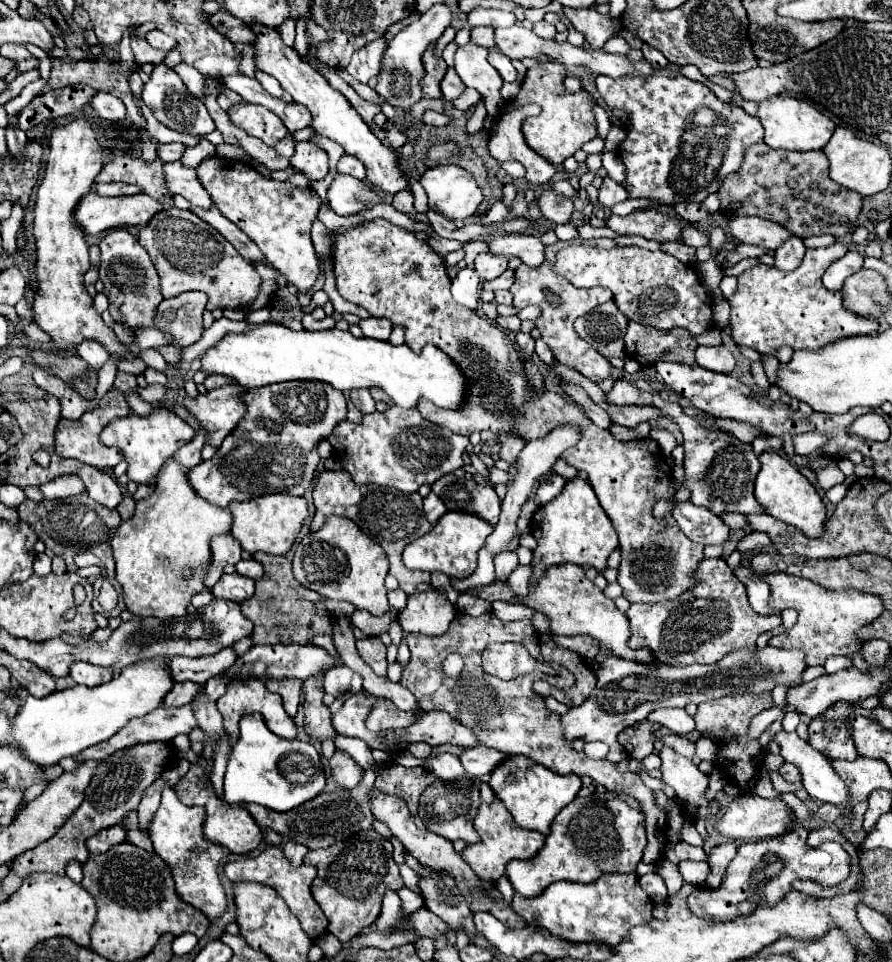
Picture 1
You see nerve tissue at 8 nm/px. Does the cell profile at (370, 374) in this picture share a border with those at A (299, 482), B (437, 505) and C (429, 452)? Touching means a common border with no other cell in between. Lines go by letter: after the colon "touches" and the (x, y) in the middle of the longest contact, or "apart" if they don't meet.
A: touches (299, 379)
B: apart
C: touches (403, 407)

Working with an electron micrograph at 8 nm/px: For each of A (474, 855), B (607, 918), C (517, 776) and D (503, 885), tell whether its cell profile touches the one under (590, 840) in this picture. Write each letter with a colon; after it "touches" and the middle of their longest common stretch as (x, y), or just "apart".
A: touches (525, 859)
B: touches (573, 881)
C: touches (558, 813)
D: touches (510, 882)

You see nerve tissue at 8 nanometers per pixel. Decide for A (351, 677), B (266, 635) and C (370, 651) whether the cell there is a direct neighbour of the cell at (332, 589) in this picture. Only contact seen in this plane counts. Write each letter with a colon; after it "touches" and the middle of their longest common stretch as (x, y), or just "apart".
A: apart
B: touches (302, 584)
C: apart

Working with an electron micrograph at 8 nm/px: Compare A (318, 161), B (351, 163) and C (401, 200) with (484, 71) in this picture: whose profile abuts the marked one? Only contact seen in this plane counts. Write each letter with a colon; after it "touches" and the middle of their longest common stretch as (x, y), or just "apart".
A: apart
B: apart
C: apart

